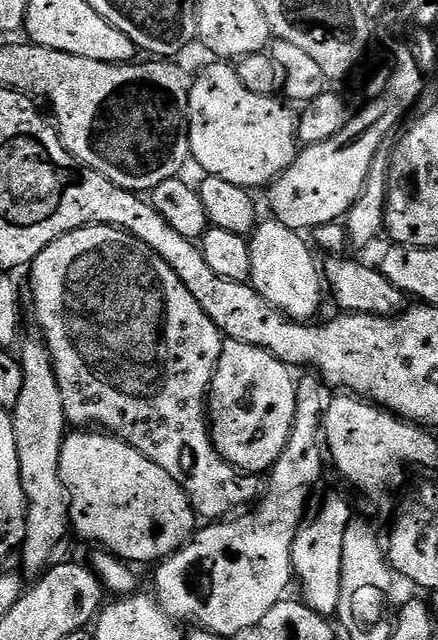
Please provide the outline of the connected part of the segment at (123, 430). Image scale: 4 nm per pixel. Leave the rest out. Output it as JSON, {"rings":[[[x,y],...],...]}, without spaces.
{"rings":[[[89,223],[87,227],[80,229],[72,229],[72,233],[64,233],[64,237],[58,237],[56,241],[52,241],[52,245],[48,245],[48,249],[44,249],[34,262],[29,264],[30,271],[30,295],[34,298],[34,319],[38,322],[38,327],[42,330],[41,338],[44,340],[45,346],[50,352],[50,358],[54,365],[54,372],[58,378],[60,385],[60,393],[64,397],[64,413],[66,414],[67,424],[73,425],[78,429],[101,429],[103,432],[109,433],[115,439],[122,439],[128,445],[132,445],[132,449],[136,449],[144,457],[148,457],[148,461],[152,461],[156,465],[160,465],[160,469],[164,469],[164,473],[168,473],[168,477],[172,477],[172,481],[176,481],[176,485],[180,485],[180,489],[188,497],[188,501],[194,507],[195,516],[206,518],[206,521],[222,521],[231,513],[237,512],[239,509],[245,508],[247,505],[253,504],[259,498],[260,487],[258,491],[259,476],[254,473],[239,471],[237,467],[233,467],[223,455],[214,448],[214,443],[210,439],[210,424],[208,422],[208,396],[210,394],[210,382],[214,380],[214,370],[218,368],[218,362],[222,356],[222,345],[224,336],[222,330],[215,325],[212,317],[208,317],[208,313],[204,313],[204,309],[200,309],[200,301],[196,301],[196,297],[192,297],[192,293],[188,293],[188,289],[184,289],[184,281],[180,281],[180,277],[176,277],[176,273],[172,273],[172,269],[168,269],[168,265],[161,257],[158,256],[148,245],[144,245],[144,241],[140,241],[135,235],[130,235],[123,231],[121,227],[109,227],[103,223]]]}

